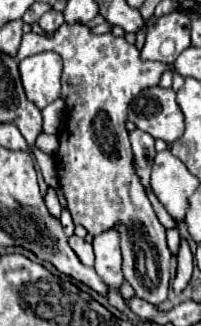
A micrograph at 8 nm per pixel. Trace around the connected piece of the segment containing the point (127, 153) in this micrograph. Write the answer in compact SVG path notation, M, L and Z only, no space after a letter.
M74 23L74 25L62 25L52 39L26 33L22 37L22 45L18 51L18 59L26 59L30 55L36 55L38 51L56 51L64 61L64 77L62 77L62 99L68 109L68 121L64 131L60 133L60 149L56 153L56 159L60 161L58 177L60 187L64 191L64 197L68 201L68 209L72 213L74 223L80 223L90 235L98 235L112 225L120 223L120 245L122 245L122 265L126 271L124 279L134 287L136 297L148 301L150 305L160 305L168 297L170 287L170 251L166 245L166 229L158 221L148 195L134 171L134 155L128 141L128 131L124 127L126 123L126 111L134 95L138 95L142 89L156 87L164 71L174 71L172 63L160 63L160 61L142 61L140 51L136 45L126 43L122 37L114 37L112 33L104 35L92 35L86 25Z

